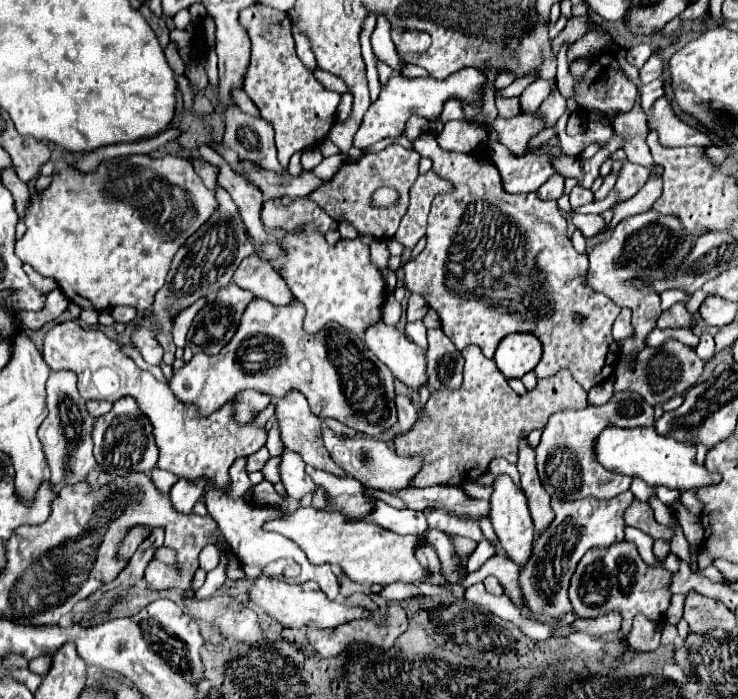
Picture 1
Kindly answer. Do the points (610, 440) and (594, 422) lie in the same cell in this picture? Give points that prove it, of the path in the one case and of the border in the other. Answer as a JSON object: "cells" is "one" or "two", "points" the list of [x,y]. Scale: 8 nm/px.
{"cells":"two","points":[[633,477],[604,468],[595,455],[596,442],[599,440],[601,433],[609,427],[629,429],[654,427]]}

